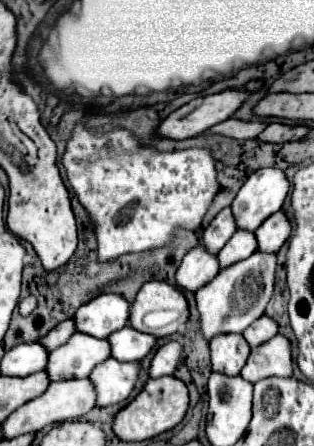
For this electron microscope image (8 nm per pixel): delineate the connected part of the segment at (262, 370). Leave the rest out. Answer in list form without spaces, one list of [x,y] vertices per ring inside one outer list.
[[[276,334],[270,342],[256,346],[240,376],[252,384],[268,376],[292,376],[292,342],[284,334]]]

